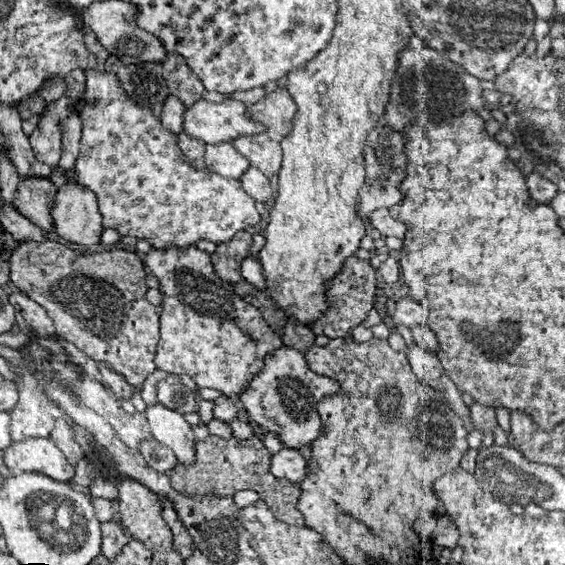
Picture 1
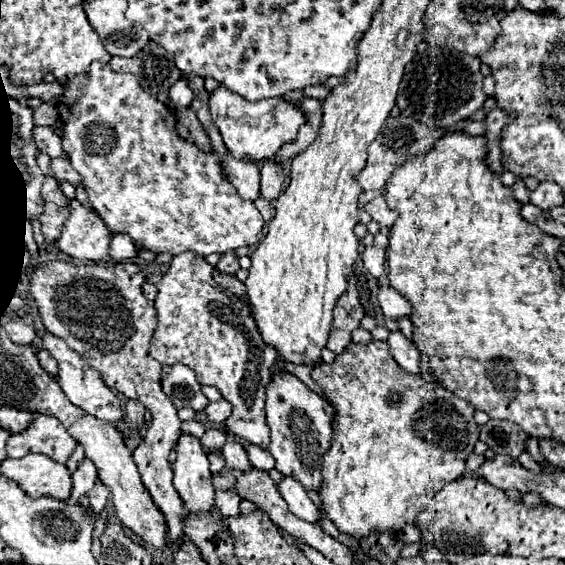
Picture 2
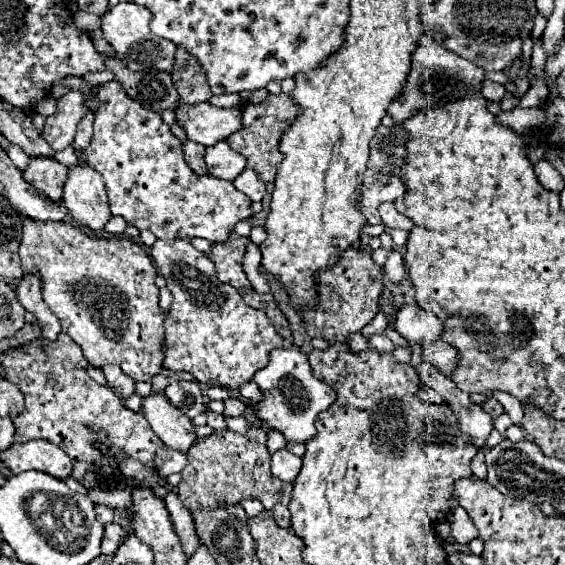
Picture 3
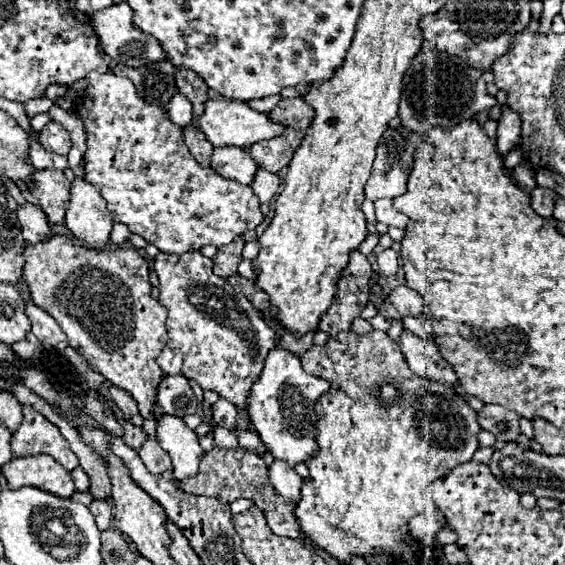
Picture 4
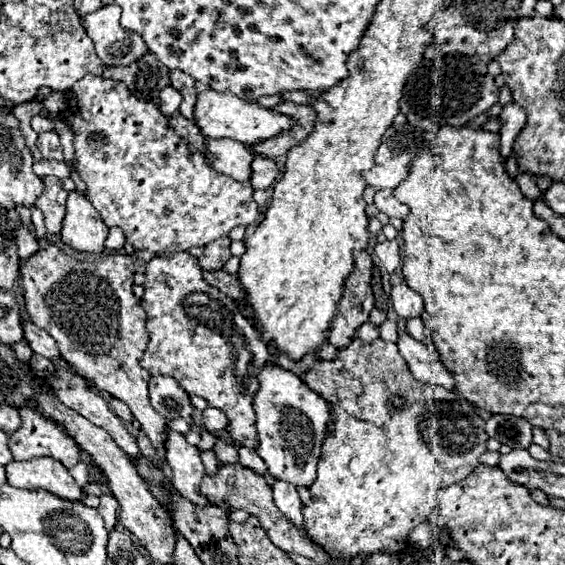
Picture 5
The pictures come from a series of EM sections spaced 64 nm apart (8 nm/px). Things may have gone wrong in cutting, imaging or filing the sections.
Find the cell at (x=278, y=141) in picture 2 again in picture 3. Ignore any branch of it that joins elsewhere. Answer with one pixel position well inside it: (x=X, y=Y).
(x=205, y=123)

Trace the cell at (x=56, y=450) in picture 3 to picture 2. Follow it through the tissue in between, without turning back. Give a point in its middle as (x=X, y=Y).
(x=37, y=474)

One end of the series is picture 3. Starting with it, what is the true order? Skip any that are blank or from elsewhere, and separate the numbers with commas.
3, 1, 4, 5, 2

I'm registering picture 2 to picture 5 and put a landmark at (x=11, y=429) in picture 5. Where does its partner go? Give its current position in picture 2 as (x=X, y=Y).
(x=12, y=426)

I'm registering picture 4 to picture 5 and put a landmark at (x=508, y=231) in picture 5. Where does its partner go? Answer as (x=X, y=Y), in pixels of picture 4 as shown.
(x=508, y=232)

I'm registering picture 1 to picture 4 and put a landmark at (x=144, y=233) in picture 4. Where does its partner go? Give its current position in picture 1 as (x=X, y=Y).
(x=136, y=238)

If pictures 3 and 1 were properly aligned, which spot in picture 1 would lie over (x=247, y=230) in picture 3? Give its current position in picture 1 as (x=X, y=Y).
(x=251, y=230)

